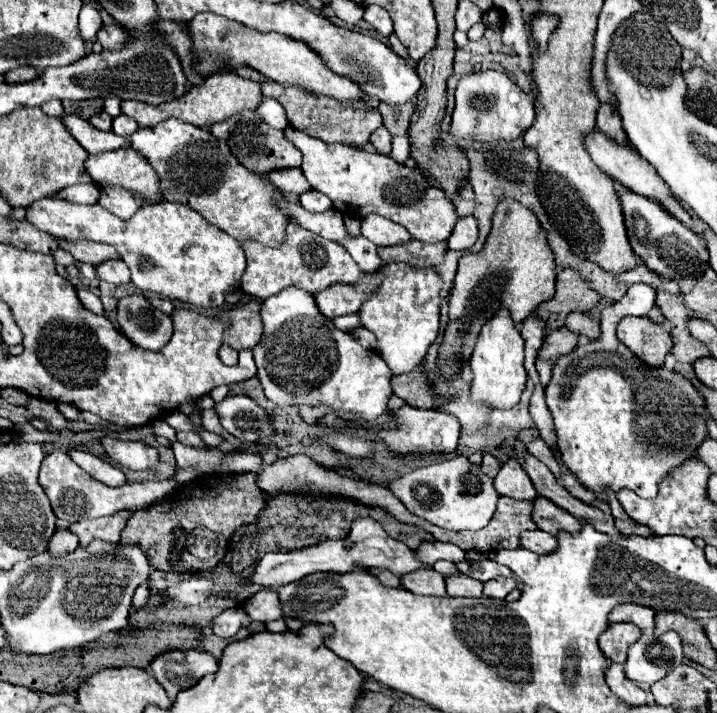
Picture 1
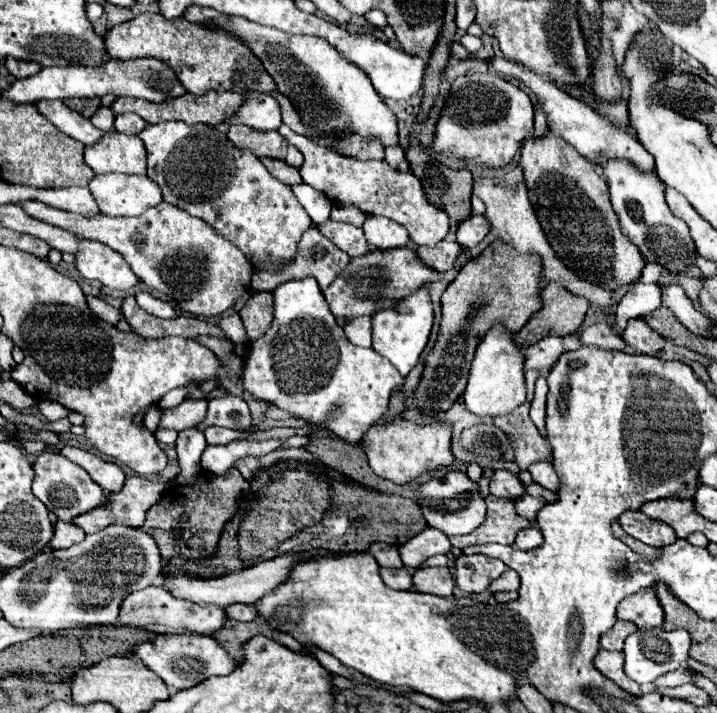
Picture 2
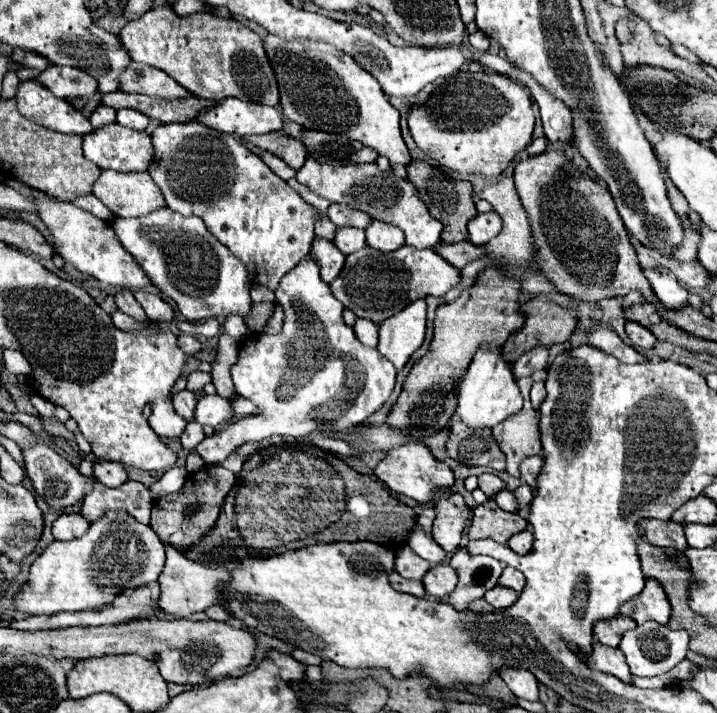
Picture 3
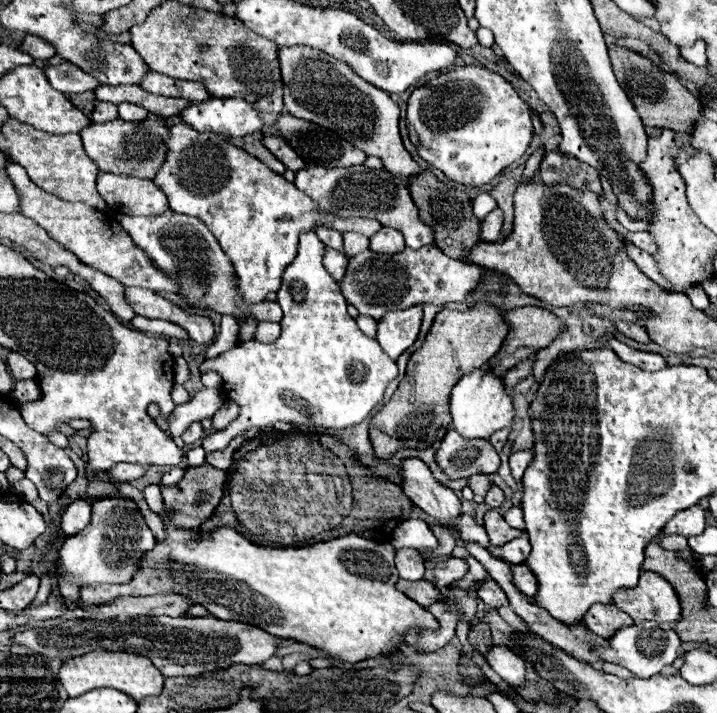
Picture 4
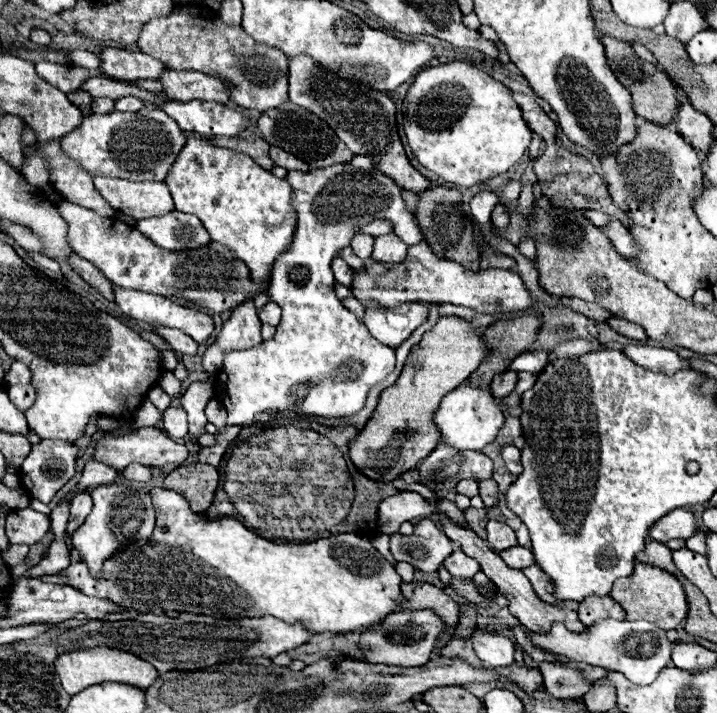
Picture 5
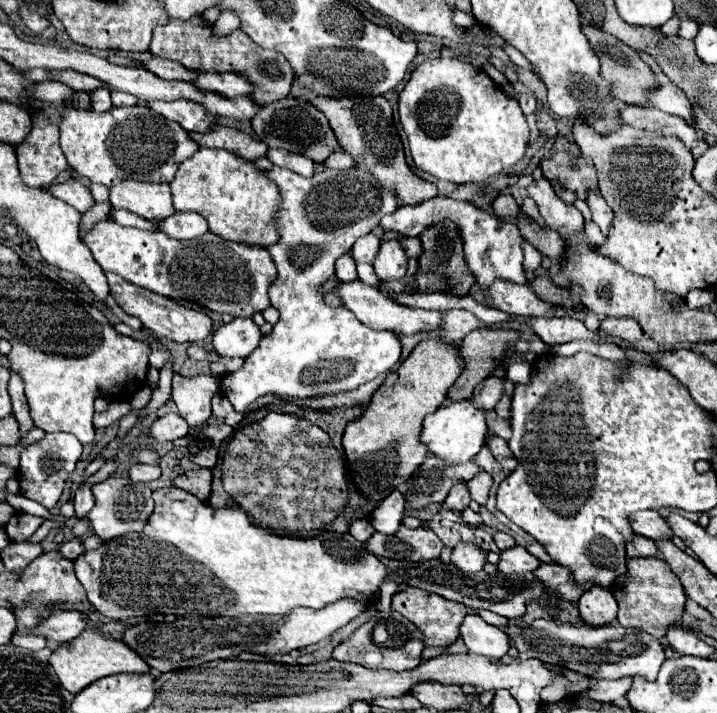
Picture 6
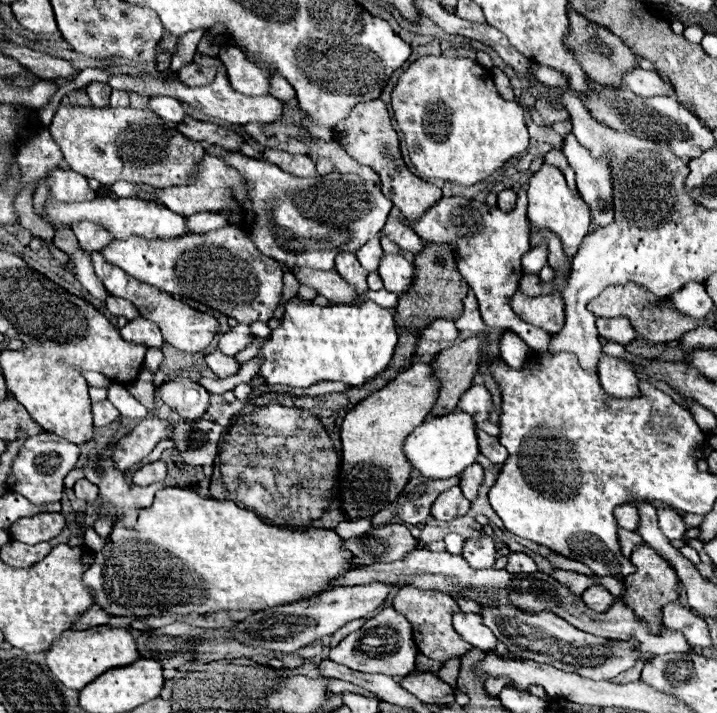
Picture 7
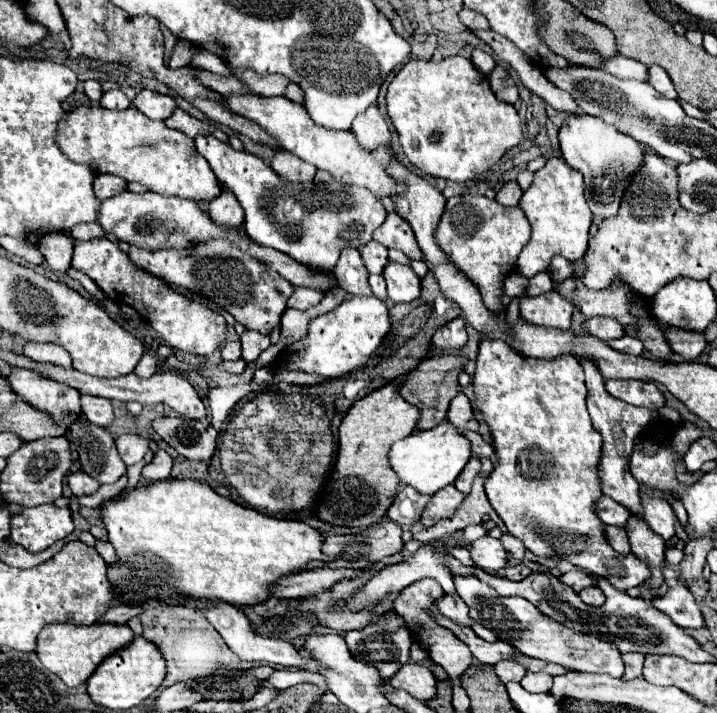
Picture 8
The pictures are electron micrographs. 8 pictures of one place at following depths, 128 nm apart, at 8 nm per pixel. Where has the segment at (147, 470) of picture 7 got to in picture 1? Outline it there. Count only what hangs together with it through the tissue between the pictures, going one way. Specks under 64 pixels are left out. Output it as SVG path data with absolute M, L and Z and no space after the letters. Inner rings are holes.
M70 450L68 454L72 456L72 460L74 460L82 470L86 470L86 472L88 472L92 478L96 478L98 482L102 482L102 484L106 484L106 486L122 486L122 484L126 484L126 476L124 476L118 468L110 466L108 462L104 462L104 460L96 458L96 456L92 456L92 454L80 452L80 450Z

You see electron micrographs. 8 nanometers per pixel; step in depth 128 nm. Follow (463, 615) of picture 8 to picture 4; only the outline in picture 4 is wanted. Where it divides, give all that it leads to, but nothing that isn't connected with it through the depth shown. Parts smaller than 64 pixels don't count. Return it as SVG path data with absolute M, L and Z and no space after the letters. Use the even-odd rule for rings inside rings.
M492 646L486 654L488 664L494 668L494 672L506 680L510 686L524 686L526 682L526 662L520 656L512 656L508 648Z

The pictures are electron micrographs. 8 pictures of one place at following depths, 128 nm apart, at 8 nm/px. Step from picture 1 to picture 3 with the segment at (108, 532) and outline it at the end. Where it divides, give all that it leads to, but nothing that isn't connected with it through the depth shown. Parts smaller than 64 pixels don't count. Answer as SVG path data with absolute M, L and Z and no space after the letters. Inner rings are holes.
M128 480L120 488L104 488L98 482L94 484L96 488L84 498L80 510L90 524L100 520L108 510L124 510L142 524L150 524L150 510L154 502L148 486L133 480Z

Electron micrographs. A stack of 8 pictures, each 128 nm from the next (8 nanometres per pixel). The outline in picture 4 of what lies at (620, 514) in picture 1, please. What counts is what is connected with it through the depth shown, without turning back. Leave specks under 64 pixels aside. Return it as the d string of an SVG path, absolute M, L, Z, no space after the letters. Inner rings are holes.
M672 534L672 536L658 536L658 544L662 546L662 548L666 548L666 550L674 550L674 552L680 552L680 550L684 550L684 548L688 548L688 540L684 538L684 536L676 536L676 534Z

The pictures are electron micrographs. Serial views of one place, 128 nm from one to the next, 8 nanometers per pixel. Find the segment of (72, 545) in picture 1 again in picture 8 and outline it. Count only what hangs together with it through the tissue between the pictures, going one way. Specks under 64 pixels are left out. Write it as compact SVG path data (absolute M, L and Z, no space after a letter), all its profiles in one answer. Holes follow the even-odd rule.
M76 472L72 476L68 476L68 486L70 490L76 494L76 496L82 496L82 494L94 494L100 484L96 480L92 480L88 474L84 472Z

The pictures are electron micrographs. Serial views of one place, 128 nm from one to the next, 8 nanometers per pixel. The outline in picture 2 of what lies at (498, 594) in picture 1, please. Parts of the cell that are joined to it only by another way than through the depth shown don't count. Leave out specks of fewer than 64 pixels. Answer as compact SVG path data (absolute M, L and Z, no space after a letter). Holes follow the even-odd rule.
M508 570L508 572L504 572L504 576L494 580L488 588L490 588L490 592L512 592L512 590L520 588L520 578L516 572Z

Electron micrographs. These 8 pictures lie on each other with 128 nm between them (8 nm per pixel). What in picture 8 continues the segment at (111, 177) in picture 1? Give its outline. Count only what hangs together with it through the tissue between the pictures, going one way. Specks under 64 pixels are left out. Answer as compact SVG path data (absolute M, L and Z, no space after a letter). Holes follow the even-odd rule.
M78 108L68 112L56 128L56 144L76 164L86 164L96 174L114 174L126 182L140 182L148 190L168 196L206 200L220 194L220 184L208 162L196 152L194 140L168 128L164 122L150 120L136 108Z

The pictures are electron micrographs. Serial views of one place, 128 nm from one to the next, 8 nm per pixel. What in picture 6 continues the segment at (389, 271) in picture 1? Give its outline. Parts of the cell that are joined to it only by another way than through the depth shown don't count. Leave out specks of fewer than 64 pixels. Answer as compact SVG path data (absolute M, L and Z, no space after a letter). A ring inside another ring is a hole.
M360 280L352 282L352 284L344 284L340 282L338 288L334 290L342 300L344 306L354 312L358 316L360 322L364 322L368 328L372 330L388 330L394 332L396 336L410 336L416 332L424 332L424 330L434 330L438 326L442 326L442 314L434 312L434 310L422 310L422 308L410 308L404 304L398 304L394 300L390 300L384 292L380 292L378 288L372 288Z

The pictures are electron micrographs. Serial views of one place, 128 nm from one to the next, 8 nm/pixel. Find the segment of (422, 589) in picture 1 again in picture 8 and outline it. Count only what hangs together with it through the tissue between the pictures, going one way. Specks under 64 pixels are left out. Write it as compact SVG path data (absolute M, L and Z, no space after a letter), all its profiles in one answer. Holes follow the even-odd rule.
M482 536L482 538L474 540L468 550L470 550L470 558L484 570L500 570L506 566L508 554L506 554L504 546L500 544L500 540L496 540L496 538Z

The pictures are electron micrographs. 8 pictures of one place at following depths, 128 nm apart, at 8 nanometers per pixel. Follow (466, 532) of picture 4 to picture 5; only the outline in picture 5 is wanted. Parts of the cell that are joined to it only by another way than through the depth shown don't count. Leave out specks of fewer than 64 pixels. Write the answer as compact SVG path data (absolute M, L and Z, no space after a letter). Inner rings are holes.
M398 492L396 496L382 500L378 508L378 520L380 520L380 530L384 534L394 534L402 522L412 520L416 516L428 516L442 512L452 516L454 521L466 524L467 518L462 511L458 510L454 500L443 499L438 504L428 504L420 494L416 492Z

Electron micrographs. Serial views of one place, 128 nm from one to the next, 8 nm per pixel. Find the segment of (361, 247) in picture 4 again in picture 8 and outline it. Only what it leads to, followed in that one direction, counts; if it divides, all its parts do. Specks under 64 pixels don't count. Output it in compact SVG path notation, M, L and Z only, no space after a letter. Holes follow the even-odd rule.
M368 242L364 248L360 248L360 254L362 254L362 260L368 268L370 274L382 274L384 270L384 264L388 264L388 248L378 244L378 242Z

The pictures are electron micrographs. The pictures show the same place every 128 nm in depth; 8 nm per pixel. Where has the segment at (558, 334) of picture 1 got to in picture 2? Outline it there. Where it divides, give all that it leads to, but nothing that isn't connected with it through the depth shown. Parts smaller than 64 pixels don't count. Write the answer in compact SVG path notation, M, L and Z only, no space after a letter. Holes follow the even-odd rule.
M552 336L552 338L544 338L536 344L532 344L524 356L524 370L550 370L552 364L564 354L564 346L562 346L562 338L560 336Z

